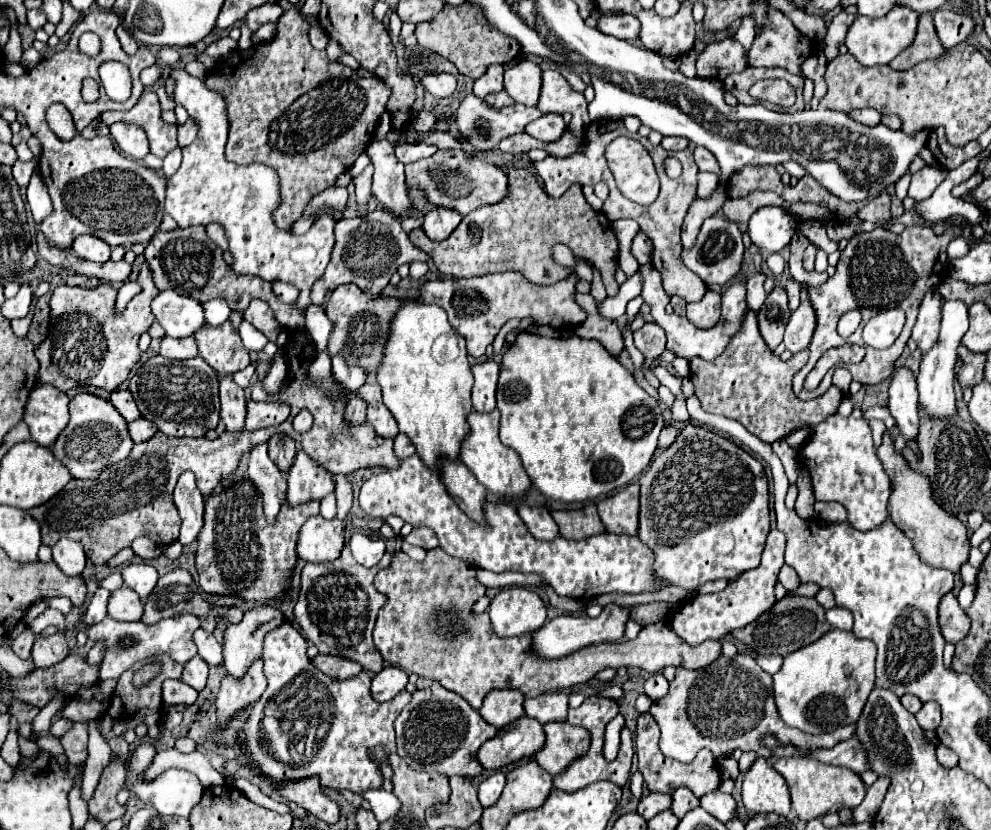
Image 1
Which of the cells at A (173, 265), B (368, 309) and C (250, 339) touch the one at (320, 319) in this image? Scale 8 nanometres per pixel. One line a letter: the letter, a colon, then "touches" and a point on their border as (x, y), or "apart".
A: touches (304, 319)
B: touches (331, 328)
C: apart

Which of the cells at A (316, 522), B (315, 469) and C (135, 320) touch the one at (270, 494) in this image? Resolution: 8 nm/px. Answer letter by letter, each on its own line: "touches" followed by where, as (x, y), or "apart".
A: apart
B: touches (287, 488)
C: apart

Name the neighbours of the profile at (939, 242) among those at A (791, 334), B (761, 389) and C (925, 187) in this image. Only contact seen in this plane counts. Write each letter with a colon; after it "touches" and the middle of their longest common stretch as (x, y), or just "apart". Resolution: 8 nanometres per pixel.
A: touches (815, 315)
B: touches (792, 383)
C: apart

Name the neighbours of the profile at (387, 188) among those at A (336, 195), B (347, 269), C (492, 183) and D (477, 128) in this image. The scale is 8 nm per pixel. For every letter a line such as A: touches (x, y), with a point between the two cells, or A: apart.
A: apart
B: touches (391, 213)
C: touches (406, 178)
D: apart

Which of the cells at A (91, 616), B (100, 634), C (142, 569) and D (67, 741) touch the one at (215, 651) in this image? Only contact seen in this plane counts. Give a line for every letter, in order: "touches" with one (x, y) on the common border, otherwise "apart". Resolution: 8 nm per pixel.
A: apart
B: touches (193, 640)
C: apart
D: apart

